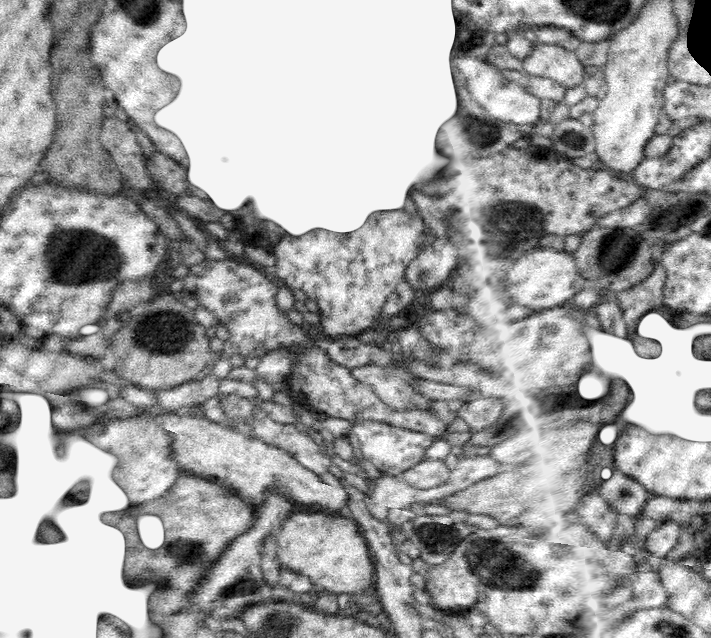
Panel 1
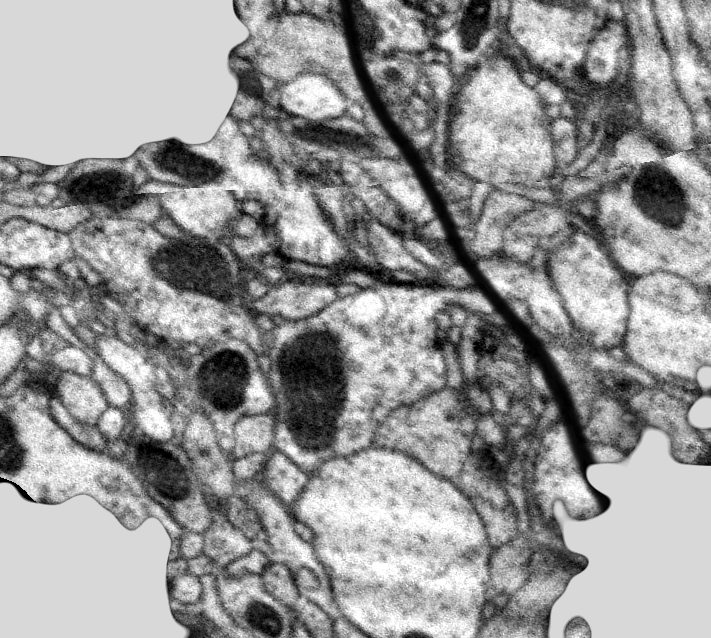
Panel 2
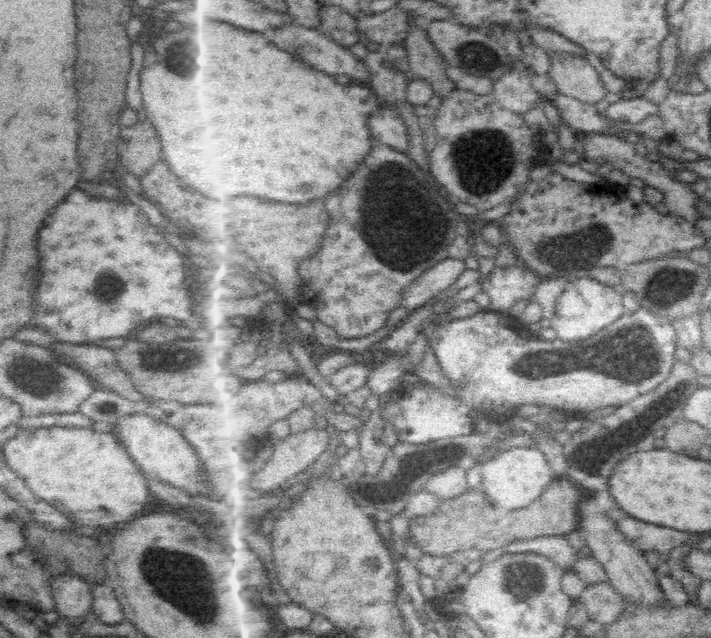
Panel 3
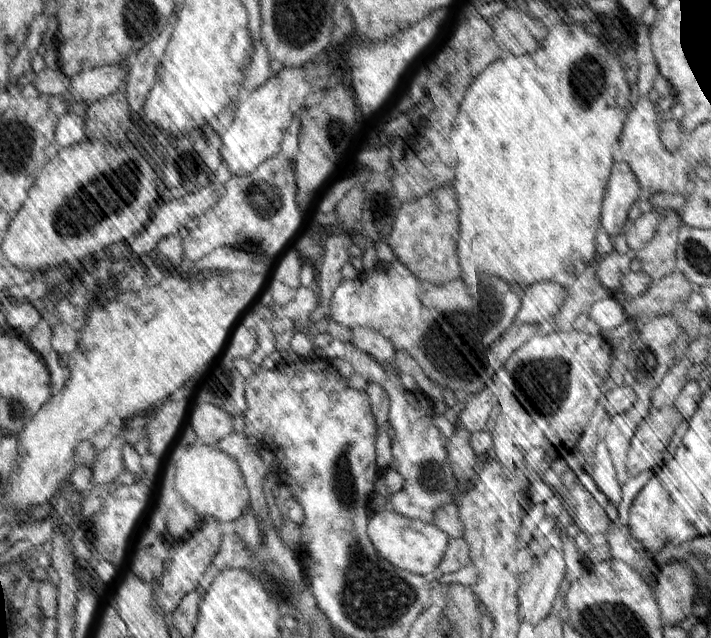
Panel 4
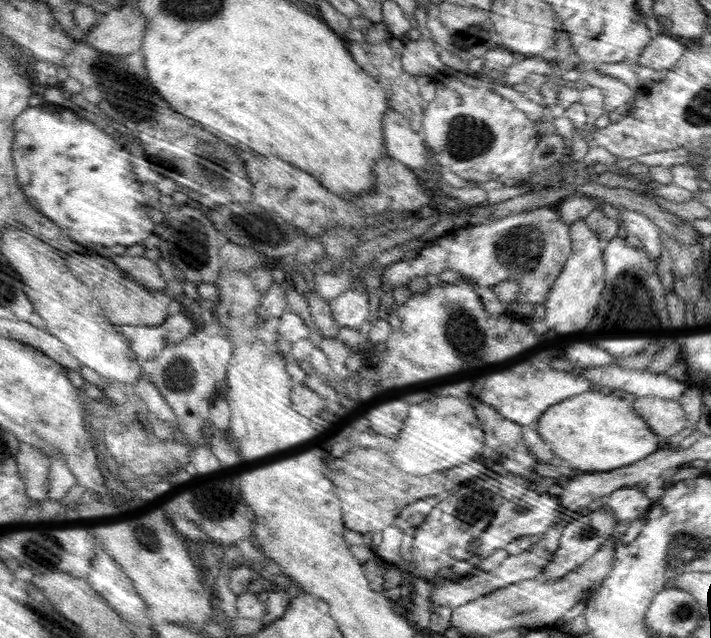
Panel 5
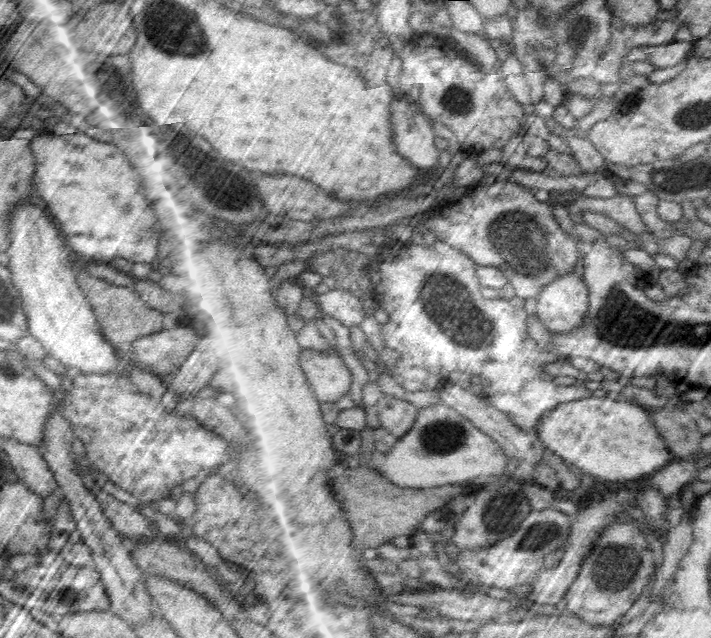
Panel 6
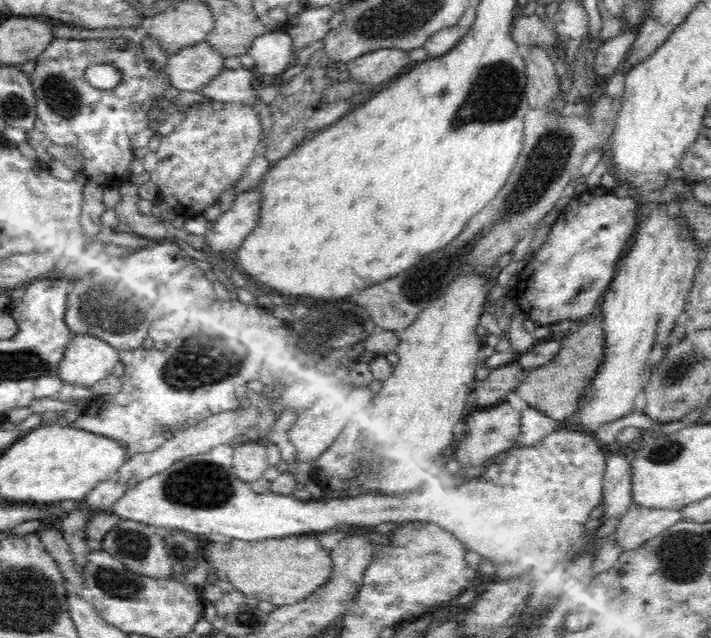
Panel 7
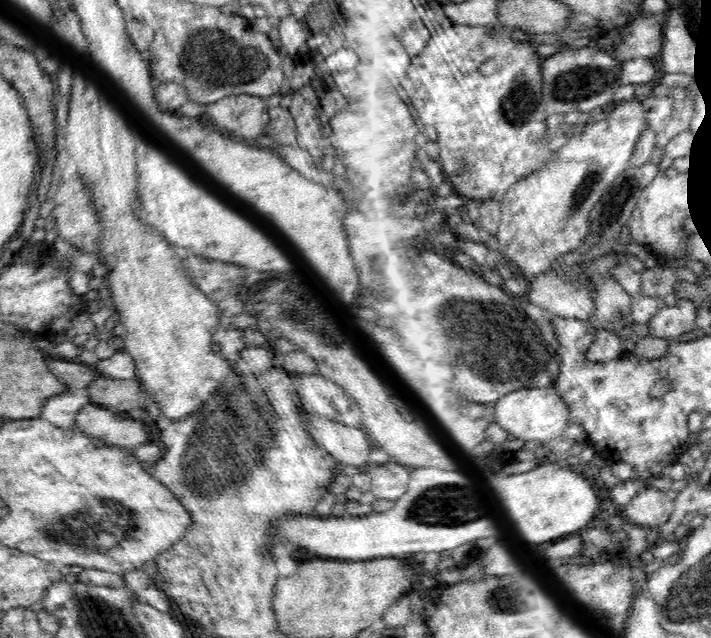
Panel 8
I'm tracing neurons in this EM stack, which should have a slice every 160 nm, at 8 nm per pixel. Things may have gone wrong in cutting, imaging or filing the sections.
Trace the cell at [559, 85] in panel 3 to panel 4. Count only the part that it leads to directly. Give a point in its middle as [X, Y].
[653, 435]

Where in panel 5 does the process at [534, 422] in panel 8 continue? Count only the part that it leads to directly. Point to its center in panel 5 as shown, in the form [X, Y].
[573, 300]

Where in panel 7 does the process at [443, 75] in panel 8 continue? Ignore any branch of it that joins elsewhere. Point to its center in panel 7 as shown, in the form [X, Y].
[70, 112]

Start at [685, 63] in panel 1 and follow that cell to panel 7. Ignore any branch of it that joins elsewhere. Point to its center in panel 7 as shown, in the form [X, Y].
[15, 41]

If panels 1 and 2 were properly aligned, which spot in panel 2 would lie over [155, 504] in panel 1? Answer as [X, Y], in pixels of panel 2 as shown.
[657, 266]

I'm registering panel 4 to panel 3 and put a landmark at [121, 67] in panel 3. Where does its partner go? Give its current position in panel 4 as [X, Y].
[577, 2]

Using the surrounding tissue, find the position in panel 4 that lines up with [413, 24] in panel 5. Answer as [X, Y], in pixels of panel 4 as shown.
[652, 307]

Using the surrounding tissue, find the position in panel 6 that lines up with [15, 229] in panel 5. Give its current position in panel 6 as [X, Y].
[33, 254]

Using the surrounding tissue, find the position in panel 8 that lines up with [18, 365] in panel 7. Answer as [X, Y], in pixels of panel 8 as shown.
[597, 393]

